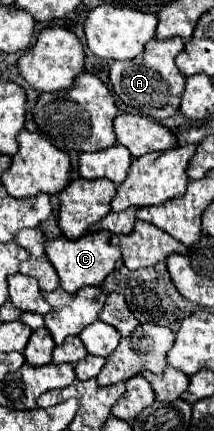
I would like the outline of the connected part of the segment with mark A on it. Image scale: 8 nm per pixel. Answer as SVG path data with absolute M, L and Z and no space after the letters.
M181 37L171 39L151 39L145 45L143 55L129 61L113 61L109 69L109 81L113 85L115 95L129 107L141 111L141 115L151 117L155 121L163 121L171 117L179 109L179 101L185 87L185 77L179 73L175 65L177 53L183 49L185 41Z

